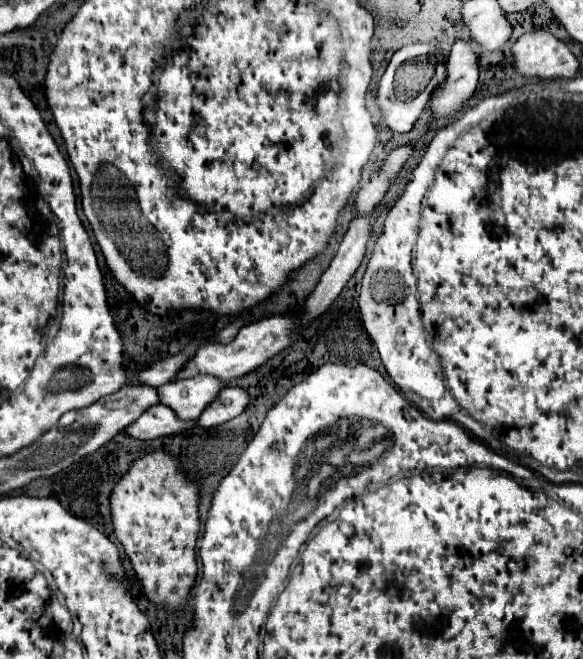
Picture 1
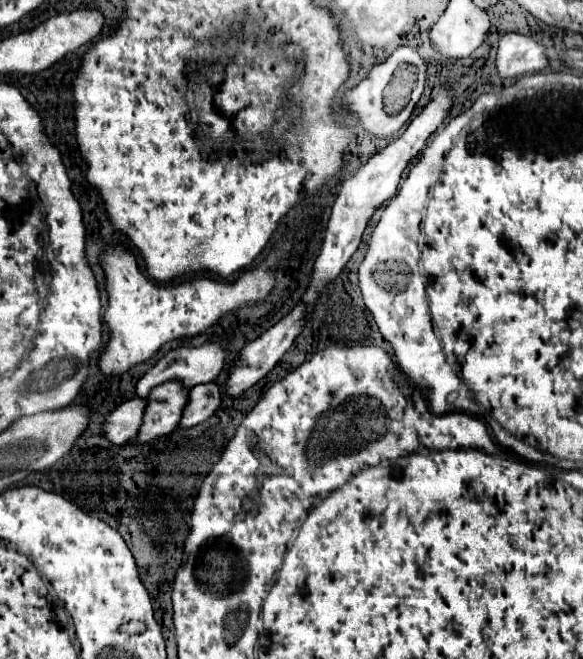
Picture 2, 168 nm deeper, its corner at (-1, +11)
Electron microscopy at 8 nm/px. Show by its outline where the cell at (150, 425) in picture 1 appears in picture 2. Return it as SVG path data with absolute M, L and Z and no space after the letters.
M130 399L114 407L114 411L104 417L102 437L114 445L124 445L130 437L138 433L144 407L146 399Z

